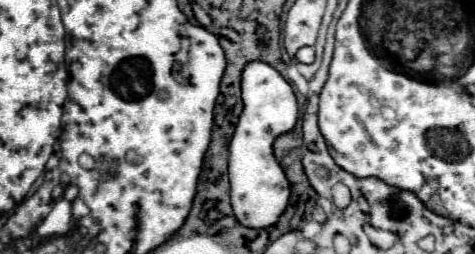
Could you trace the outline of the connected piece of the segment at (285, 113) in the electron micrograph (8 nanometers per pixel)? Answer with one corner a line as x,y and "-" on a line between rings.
248,62
242,70
244,112
230,140
228,177
234,216
242,226
268,228
278,222
290,198
290,184
282,166
274,158
272,144
280,134
294,128
298,120
296,96
292,86
266,62

